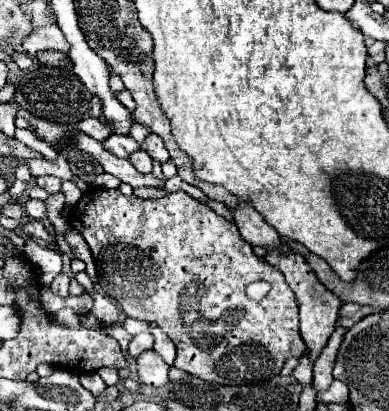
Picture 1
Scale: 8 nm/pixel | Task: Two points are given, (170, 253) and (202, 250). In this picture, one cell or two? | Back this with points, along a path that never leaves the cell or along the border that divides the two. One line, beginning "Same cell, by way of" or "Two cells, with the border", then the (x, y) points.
Same cell, by way of (186, 250), (190, 242)

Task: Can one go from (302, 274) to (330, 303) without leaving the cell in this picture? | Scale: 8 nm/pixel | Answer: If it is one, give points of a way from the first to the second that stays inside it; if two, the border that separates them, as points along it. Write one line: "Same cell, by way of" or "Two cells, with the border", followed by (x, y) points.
Same cell, by way of (313, 293)

